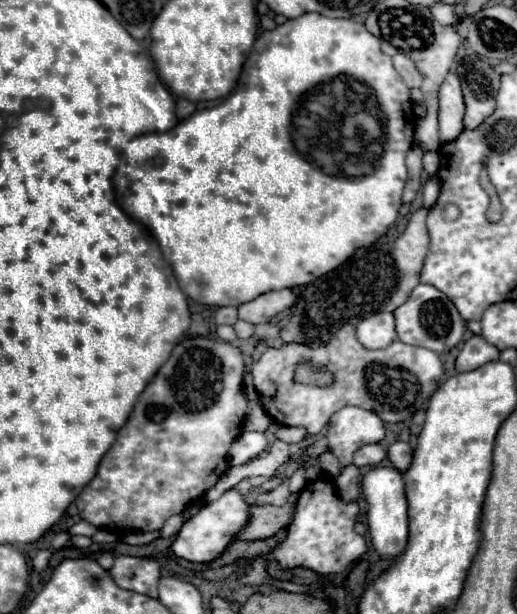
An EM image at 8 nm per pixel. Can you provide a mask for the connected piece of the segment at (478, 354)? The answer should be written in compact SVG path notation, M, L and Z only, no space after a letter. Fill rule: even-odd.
M474 335L464 343L454 365L456 365L456 371L462 373L462 371L478 369L480 365L486 365L496 359L498 359L498 349L490 343L486 343L480 335Z

